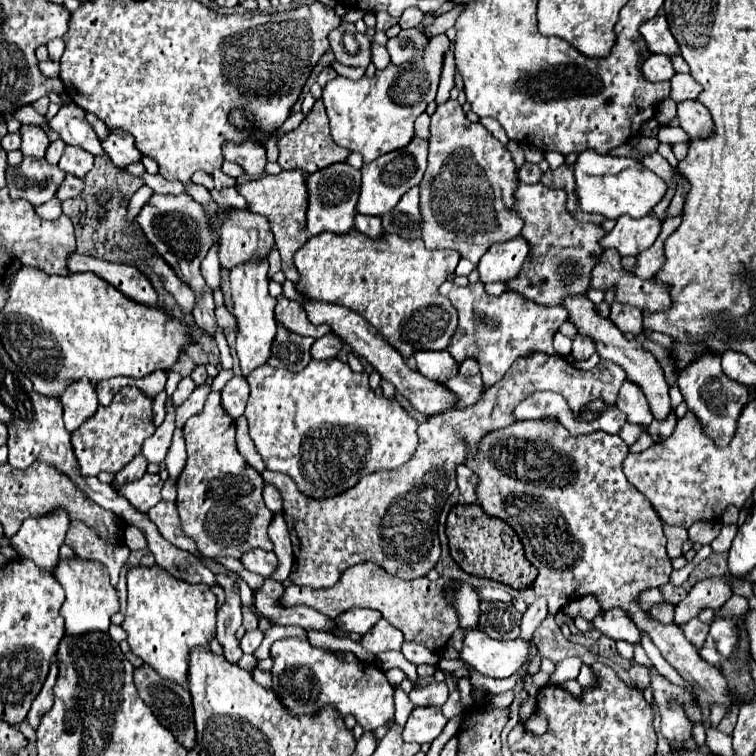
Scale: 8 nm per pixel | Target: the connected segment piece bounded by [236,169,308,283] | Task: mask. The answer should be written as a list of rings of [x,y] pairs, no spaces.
[[[282,171],[278,175],[266,175],[236,187],[238,193],[246,199],[248,209],[254,213],[264,215],[270,221],[270,229],[276,237],[276,245],[282,255],[282,271],[286,279],[296,283],[298,271],[294,267],[294,253],[308,241],[306,231],[306,207],[308,207],[308,193],[304,185],[304,171]]]

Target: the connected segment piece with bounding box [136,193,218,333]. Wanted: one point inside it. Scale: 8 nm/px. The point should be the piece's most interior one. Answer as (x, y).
(176, 225)

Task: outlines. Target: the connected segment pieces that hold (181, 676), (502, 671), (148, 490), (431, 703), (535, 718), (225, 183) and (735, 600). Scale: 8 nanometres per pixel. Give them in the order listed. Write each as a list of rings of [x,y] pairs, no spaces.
[[[158,565],[130,569],[128,607],[122,627],[128,633],[126,641],[132,653],[164,679],[186,687],[190,651],[194,647],[210,649],[210,641],[216,637],[216,603],[216,595],[208,585],[184,583]]]
[[[464,629],[464,645],[460,657],[476,671],[488,677],[504,679],[518,671],[528,657],[528,641],[496,641],[480,629]]]
[[[146,473],[140,481],[130,483],[130,487],[122,487],[120,495],[124,495],[138,511],[148,511],[154,505],[158,505],[160,499],[160,491],[162,491],[162,479],[160,475],[150,475]]]
[[[432,681],[426,687],[414,687],[408,697],[416,707],[442,707],[448,699],[448,687],[446,683]]]
[[[532,713],[528,719],[524,721],[524,726],[528,731],[534,731],[534,733],[544,733],[546,731],[546,719],[544,717],[540,717],[540,715],[536,715],[536,713]]]
[[[220,169],[213,172],[214,188],[220,190],[225,187],[236,186],[236,179],[225,175]]]
[[[732,595],[726,605],[718,611],[718,615],[734,615],[734,617],[742,617],[744,611],[748,609],[748,599],[742,595]]]

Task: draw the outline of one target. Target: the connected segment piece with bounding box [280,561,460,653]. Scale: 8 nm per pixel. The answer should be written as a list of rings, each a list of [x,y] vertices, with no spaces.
[[[368,561],[346,569],[340,575],[340,581],[328,589],[310,589],[310,587],[290,585],[282,593],[280,605],[284,607],[308,605],[332,619],[336,619],[338,615],[354,607],[378,609],[390,625],[394,625],[404,633],[406,641],[420,643],[430,651],[438,653],[450,641],[452,633],[460,627],[456,619],[456,611],[452,611],[452,605],[444,599],[444,595],[440,595],[440,583],[448,583],[448,579],[440,577],[438,581],[430,581],[428,577],[420,577],[412,581],[402,581],[398,577],[390,577],[380,565],[372,565]]]

